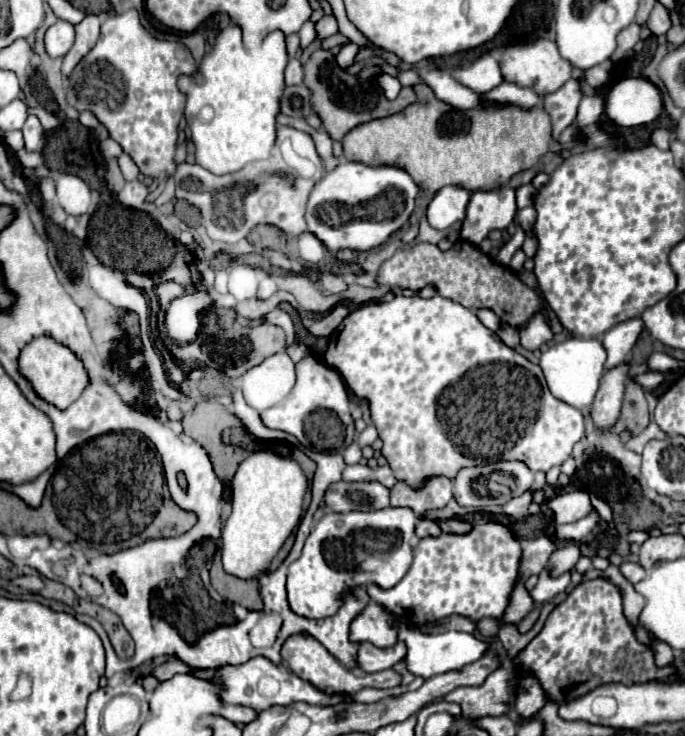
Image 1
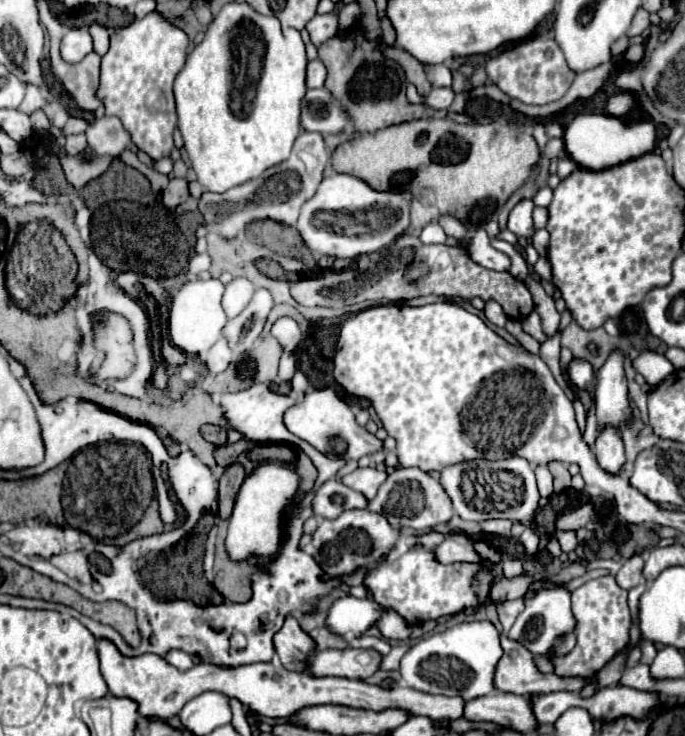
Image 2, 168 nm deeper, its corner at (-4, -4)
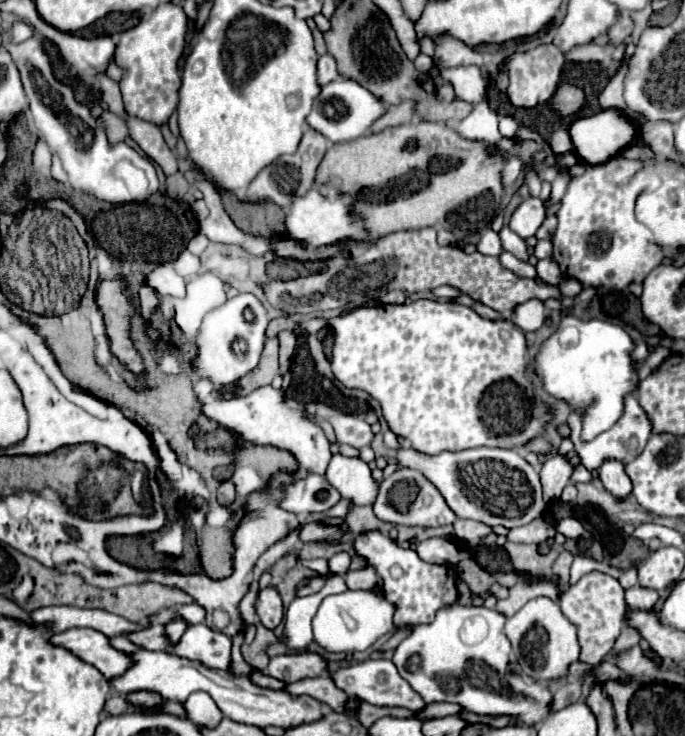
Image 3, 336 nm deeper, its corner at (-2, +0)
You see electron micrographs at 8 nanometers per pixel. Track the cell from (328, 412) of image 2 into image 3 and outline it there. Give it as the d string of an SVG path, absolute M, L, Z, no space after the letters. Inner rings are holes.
M408 446L396 450L396 460L400 466L420 470L444 496L448 506L458 518L470 518L484 522L488 526L516 528L530 524L544 510L542 488L538 472L516 452L506 448L472 448L462 452L442 452L438 456L428 456L416 452ZM536 500L536 514L524 514Z

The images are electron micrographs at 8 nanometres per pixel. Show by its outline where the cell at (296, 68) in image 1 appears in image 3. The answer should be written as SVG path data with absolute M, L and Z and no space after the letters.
M324 54L318 58L318 84L324 86L332 80L338 80L338 72L336 72L336 62L330 54Z

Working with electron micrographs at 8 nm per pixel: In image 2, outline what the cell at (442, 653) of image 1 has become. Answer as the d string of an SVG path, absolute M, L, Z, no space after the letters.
M460 622L444 632L432 632L410 646L400 662L400 676L408 688L414 688L418 692L472 700L496 690L494 670L500 658L500 634L492 622Z

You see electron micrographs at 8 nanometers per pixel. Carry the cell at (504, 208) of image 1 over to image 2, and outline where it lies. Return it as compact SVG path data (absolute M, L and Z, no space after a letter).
M522 200L518 202L510 216L508 216L508 230L516 234L518 238L532 238L534 236L534 222L532 222L532 210L534 202L532 200Z

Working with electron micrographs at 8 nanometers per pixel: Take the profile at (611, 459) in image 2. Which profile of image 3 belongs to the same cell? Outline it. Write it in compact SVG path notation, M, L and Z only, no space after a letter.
M602 462L602 466L598 468L598 478L602 480L604 488L608 492L612 492L616 498L626 498L630 496L632 490L632 482L624 472L624 464L622 462Z

